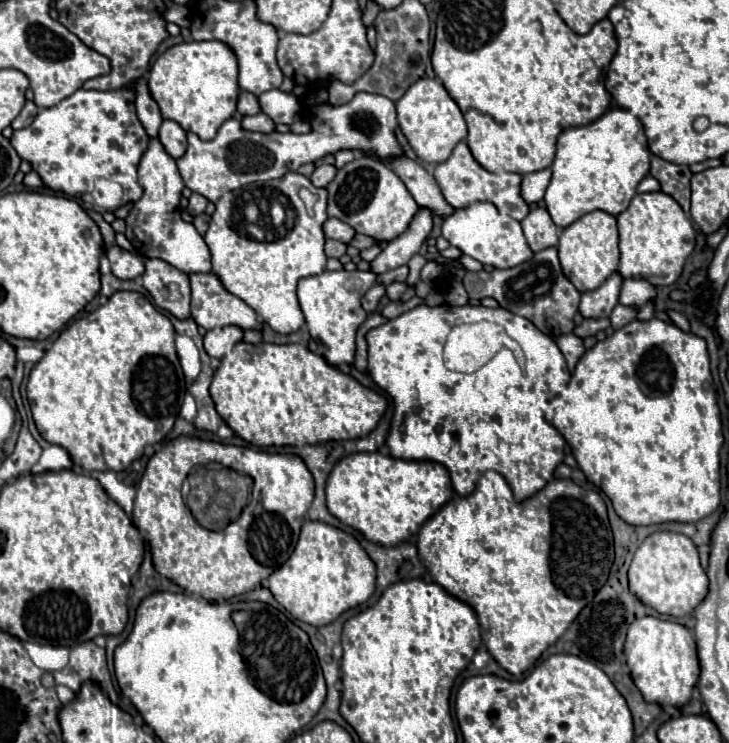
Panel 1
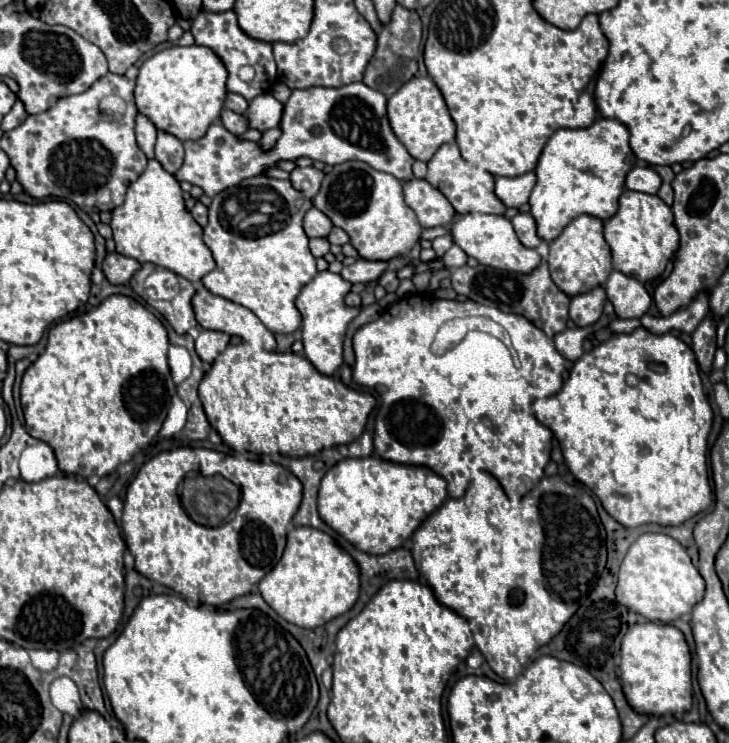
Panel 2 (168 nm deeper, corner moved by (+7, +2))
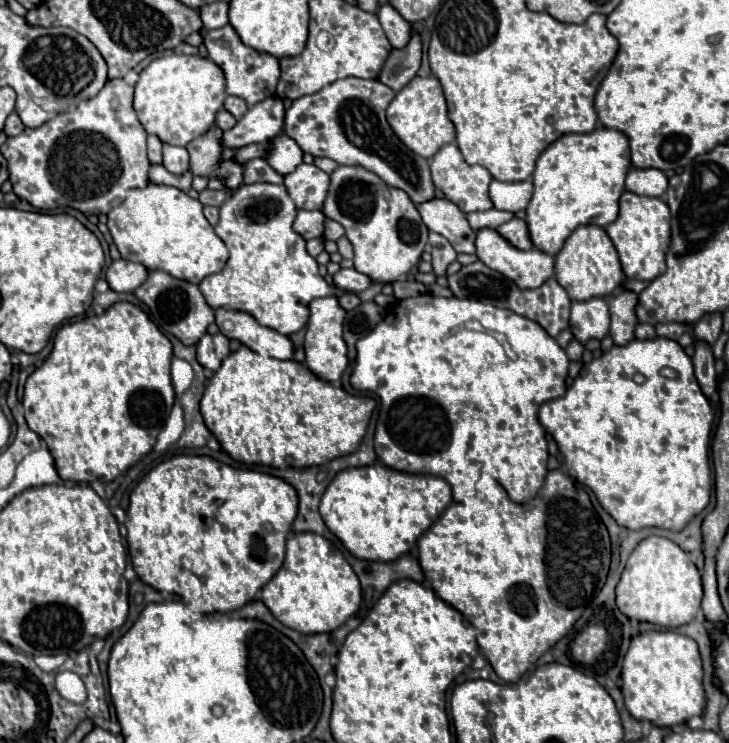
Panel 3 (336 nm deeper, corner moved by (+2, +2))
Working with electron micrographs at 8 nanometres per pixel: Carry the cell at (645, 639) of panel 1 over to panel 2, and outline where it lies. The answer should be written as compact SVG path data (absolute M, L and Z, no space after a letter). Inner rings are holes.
M634 624L620 648L620 682L628 704L638 714L678 714L692 708L692 658L684 634L670 624Z

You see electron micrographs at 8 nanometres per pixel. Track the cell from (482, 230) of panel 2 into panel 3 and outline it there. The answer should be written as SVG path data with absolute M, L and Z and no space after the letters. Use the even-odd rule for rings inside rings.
M481 228L475 232L475 248L477 248L477 258L487 264L489 268L501 272L509 280L513 280L519 288L539 288L547 278L553 276L553 256L549 256L543 250L519 250L513 248L495 228Z

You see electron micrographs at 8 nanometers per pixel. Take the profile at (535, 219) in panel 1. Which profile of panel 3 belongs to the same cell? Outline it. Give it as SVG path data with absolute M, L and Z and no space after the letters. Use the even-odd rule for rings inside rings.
M511 218L509 222L501 224L497 230L501 232L501 236L505 236L519 250L531 250L533 248L533 242L529 238L529 228L527 228L527 222L525 220Z

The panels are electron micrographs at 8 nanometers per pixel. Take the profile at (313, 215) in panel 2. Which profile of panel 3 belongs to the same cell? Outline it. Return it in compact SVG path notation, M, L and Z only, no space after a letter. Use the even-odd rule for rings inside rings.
M299 210L293 228L305 240L319 238L323 236L323 230L325 230L325 214L321 210Z

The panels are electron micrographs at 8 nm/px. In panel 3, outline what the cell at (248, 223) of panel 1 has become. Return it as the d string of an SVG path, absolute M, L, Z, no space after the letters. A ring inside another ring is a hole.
M243 184L227 194L219 206L215 234L229 248L229 260L217 274L207 276L199 288L211 308L243 310L261 326L279 334L299 332L309 320L309 302L335 294L317 270L317 260L305 250L305 238L293 232L297 208L283 184Z

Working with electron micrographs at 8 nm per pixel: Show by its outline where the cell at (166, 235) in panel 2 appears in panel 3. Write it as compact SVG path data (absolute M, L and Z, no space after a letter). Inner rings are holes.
M153 182L145 188L133 188L123 204L107 216L107 226L121 258L139 262L147 270L165 270L179 280L199 284L205 276L223 270L229 258L225 242L203 216L203 204L179 188Z

